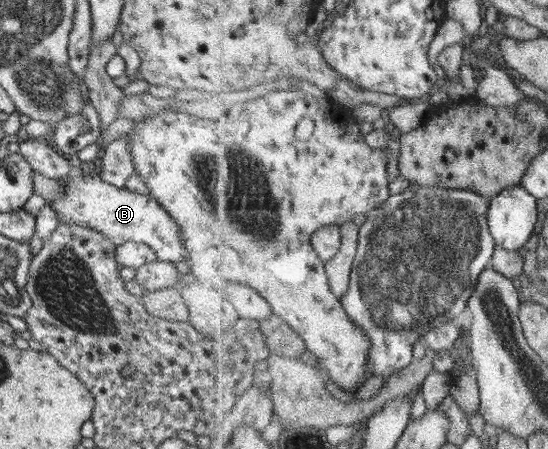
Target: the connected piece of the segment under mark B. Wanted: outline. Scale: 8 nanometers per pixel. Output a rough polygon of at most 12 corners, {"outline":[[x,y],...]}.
{"outline":[[68,176],[46,200],[61,223],[114,245],[185,261],[173,219],[149,194]]}

